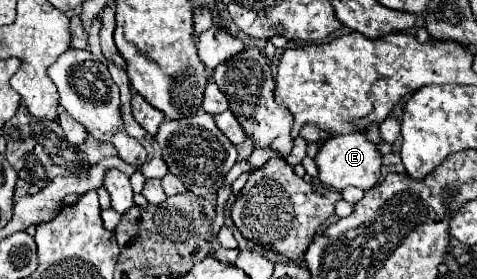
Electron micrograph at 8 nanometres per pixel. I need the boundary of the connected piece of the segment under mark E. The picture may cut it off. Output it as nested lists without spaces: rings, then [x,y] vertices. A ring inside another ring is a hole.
[[[355,130],[347,136],[335,136],[329,138],[319,154],[315,156],[315,162],[319,166],[319,180],[335,190],[343,190],[347,186],[357,186],[361,190],[373,188],[379,178],[381,178],[381,164],[383,164],[383,154],[377,150],[375,142],[367,140],[365,130]]]

